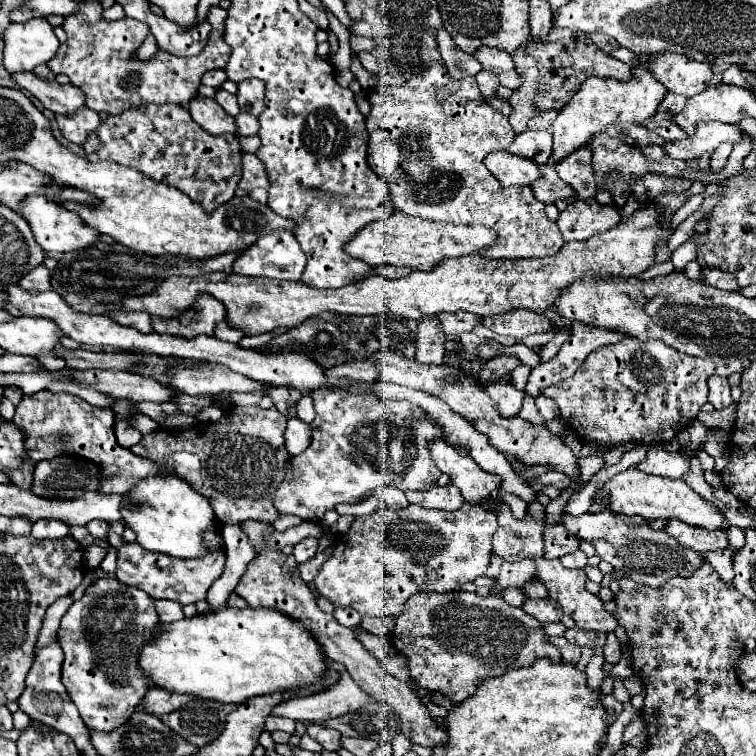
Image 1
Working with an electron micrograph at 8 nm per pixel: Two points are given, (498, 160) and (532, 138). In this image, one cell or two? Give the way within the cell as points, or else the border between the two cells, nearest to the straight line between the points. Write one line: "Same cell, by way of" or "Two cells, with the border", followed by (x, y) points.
Two cells, with the border (508, 150), (509, 153), (521, 157), (526, 157), (527, 159), (535, 161), (535, 163), (538, 163), (540, 166), (544, 168)

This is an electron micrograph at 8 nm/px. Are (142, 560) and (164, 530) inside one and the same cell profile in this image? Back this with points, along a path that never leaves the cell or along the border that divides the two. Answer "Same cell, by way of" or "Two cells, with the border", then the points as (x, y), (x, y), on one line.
Two cells, with the border (136, 542), (139, 545), (141, 545), (143, 549), (146, 549), (150, 552), (164, 553), (166, 556), (178, 557), (182, 560), (192, 560)

